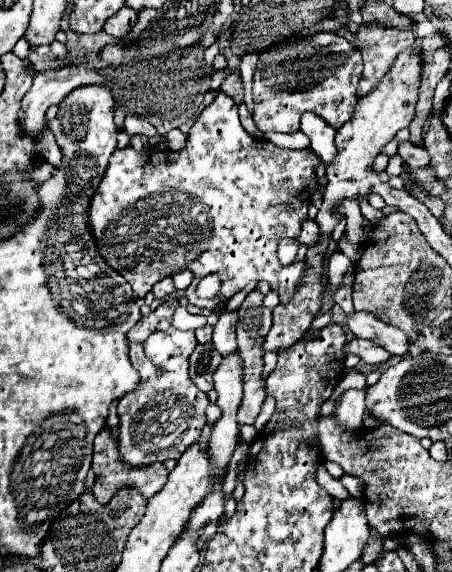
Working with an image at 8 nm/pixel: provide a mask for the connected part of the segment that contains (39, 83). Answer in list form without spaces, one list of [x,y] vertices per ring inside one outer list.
[[[64,65],[60,69],[50,69],[50,71],[40,71],[34,75],[34,85],[30,87],[30,91],[26,93],[26,97],[22,99],[22,109],[20,109],[20,125],[24,127],[24,131],[30,135],[30,137],[36,137],[44,125],[46,125],[46,109],[52,107],[52,105],[58,105],[62,103],[62,99],[76,87],[82,87],[82,85],[88,85],[88,83],[104,83],[108,87],[112,87],[112,81],[102,77],[98,73],[96,67],[90,67],[90,65]]]

